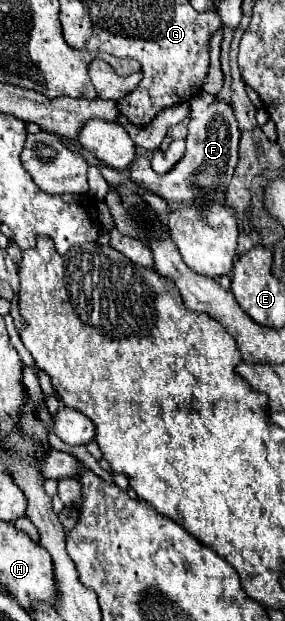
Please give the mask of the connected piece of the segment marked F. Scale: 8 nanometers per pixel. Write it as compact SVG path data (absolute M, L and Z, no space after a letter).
M202 92L190 100L190 124L188 124L188 136L186 136L186 152L182 160L170 172L156 174L150 168L148 158L136 154L136 158L128 166L130 180L138 188L152 192L164 200L222 202L238 162L238 140L240 140L240 130L230 104L224 100L216 100L216 96L212 94Z

